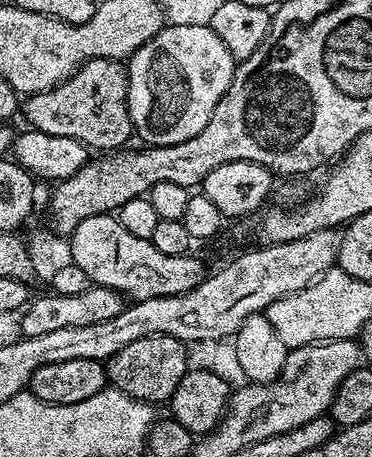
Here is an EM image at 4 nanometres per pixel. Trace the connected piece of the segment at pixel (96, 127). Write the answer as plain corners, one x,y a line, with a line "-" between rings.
110,58
88,60
61,84
27,97
22,104
22,116
23,112
35,131
78,138
89,149
104,154
123,149
127,145
124,143
134,136
128,109
128,70
121,61

